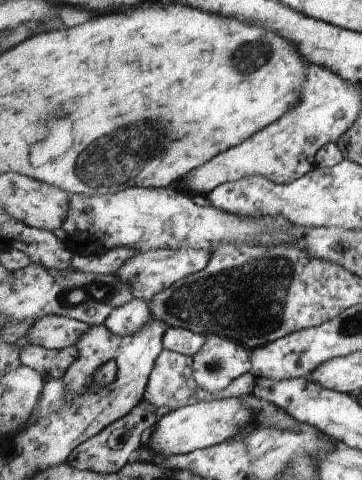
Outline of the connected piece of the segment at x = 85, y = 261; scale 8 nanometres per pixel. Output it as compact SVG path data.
M120 248L103 255L80 256L75 254L72 258L72 269L84 273L101 273L113 275L121 265L138 251L129 248Z

